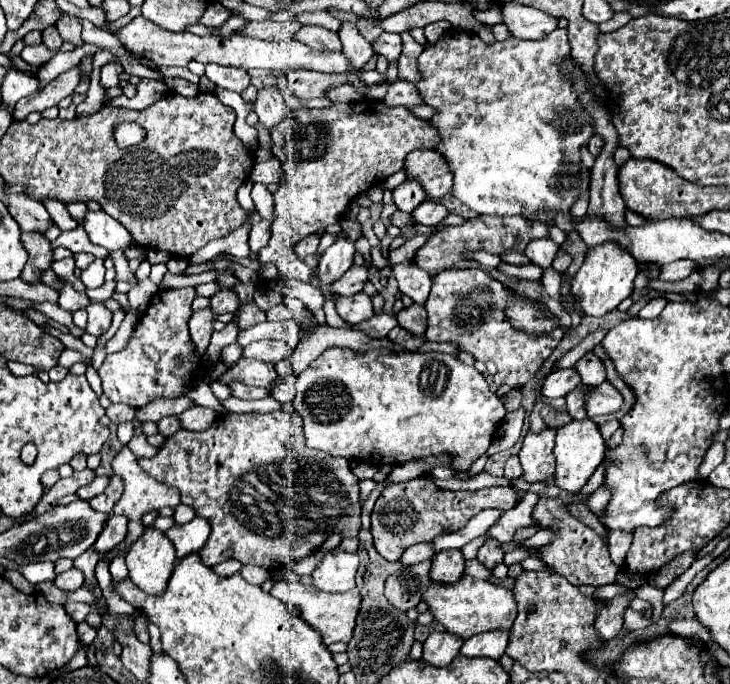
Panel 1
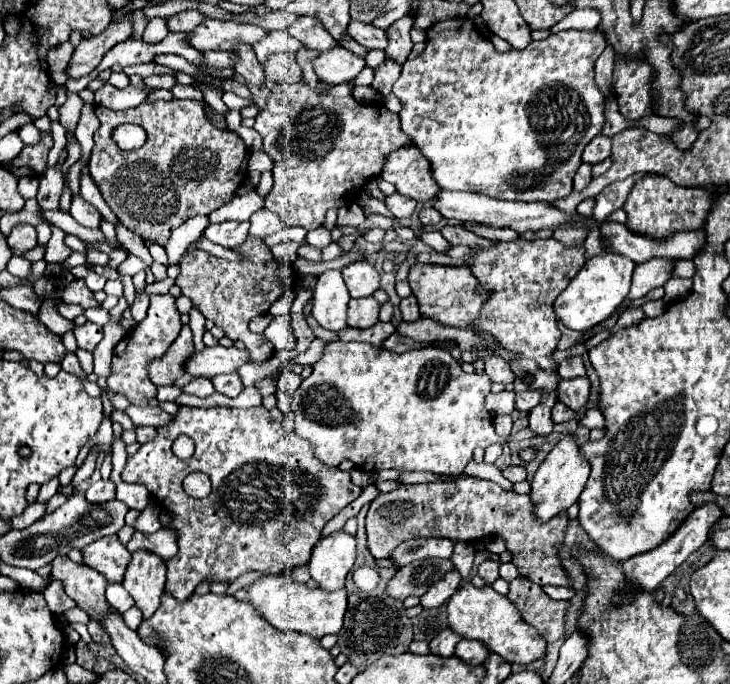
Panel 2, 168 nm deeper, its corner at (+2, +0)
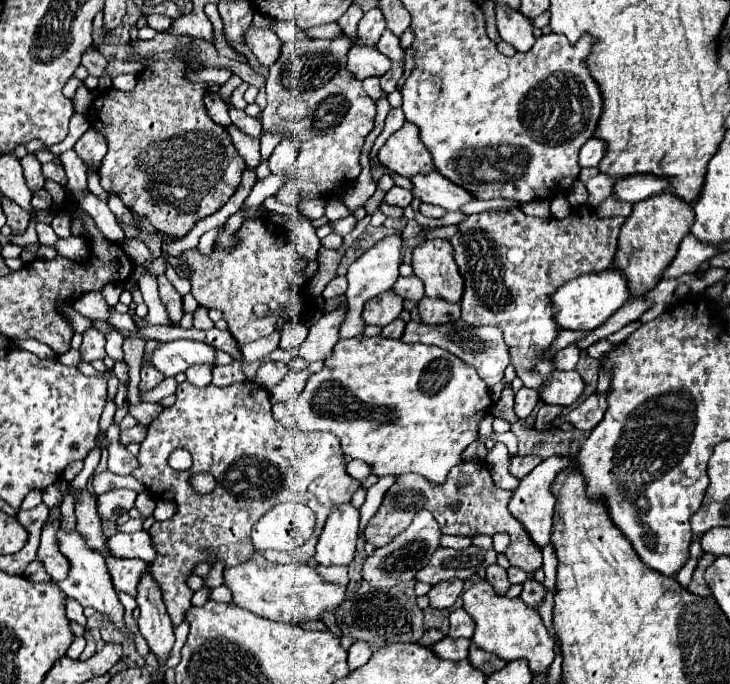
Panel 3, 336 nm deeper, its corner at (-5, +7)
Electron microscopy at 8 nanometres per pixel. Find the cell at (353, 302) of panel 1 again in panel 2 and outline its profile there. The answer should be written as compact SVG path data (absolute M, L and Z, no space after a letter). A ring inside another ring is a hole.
M373 296L351 300L349 310L347 310L349 314L347 324L353 328L369 328L379 322L379 308L381 304Z

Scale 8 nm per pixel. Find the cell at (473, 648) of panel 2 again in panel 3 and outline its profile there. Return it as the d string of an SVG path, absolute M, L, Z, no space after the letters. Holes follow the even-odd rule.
M444 637L442 641L438 641L432 651L442 657L442 659L450 659L450 661L462 661L468 659L468 647L470 647L470 639L450 639Z

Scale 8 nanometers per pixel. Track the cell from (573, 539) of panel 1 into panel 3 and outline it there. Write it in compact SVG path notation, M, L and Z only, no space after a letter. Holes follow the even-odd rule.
M460 463L448 473L448 479L440 485L430 483L426 477L420 475L404 475L398 477L398 481L386 491L378 513L366 525L364 535L366 541L372 543L374 547L384 547L388 545L388 541L392 541L398 533L402 533L412 523L412 517L420 507L426 507L432 511L442 533L446 535L474 537L480 533L482 535L508 533L514 541L506 549L506 557L510 559L510 565L516 565L528 575L534 575L542 567L542 549L530 539L524 525L508 511L510 499L512 499L512 491L496 487L484 463Z

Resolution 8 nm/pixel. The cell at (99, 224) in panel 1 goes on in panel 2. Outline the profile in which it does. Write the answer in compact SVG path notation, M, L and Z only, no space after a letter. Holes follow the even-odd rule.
M75 194L75 196L71 198L71 208L69 208L69 212L71 212L71 216L73 216L79 224L83 224L83 226L87 226L87 228L99 228L101 214L99 214L87 200L83 200L81 194Z

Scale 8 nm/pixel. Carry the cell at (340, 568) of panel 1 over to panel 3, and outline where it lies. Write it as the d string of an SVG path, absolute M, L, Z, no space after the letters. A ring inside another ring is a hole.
M350 503L332 511L318 539L314 559L324 567L350 565L356 551L358 529L358 511Z

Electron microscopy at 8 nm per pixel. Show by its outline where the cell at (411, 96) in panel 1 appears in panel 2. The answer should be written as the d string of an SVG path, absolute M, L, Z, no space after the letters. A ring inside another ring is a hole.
M385 58L383 64L375 68L375 80L373 80L371 86L373 86L377 92L381 92L383 96L391 94L391 88L393 88L393 84L395 84L395 80L399 78L399 68L401 68L401 64L397 64L395 60Z

